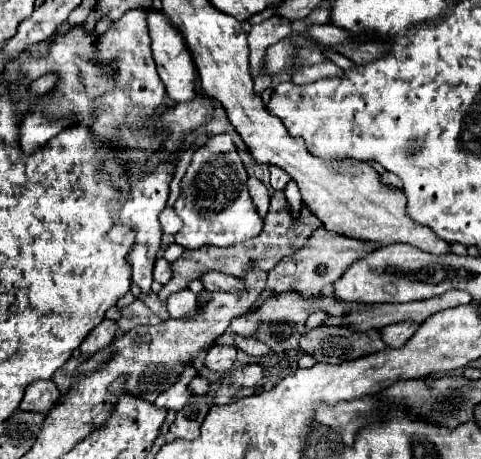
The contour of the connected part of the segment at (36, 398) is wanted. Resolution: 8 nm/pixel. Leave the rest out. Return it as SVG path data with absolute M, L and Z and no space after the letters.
M35 380L27 386L25 396L21 400L21 410L27 412L49 412L57 400L61 398L61 392L57 390L53 380Z

